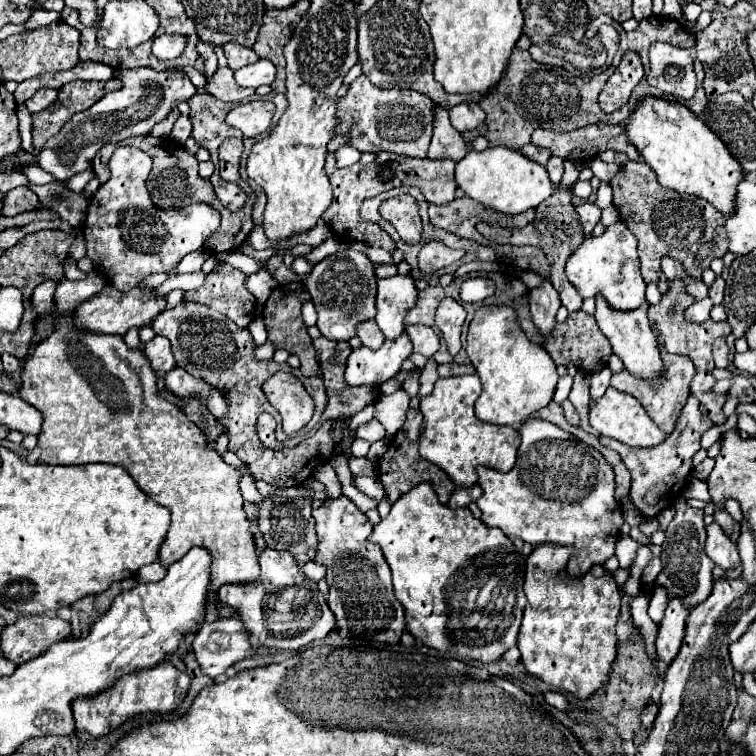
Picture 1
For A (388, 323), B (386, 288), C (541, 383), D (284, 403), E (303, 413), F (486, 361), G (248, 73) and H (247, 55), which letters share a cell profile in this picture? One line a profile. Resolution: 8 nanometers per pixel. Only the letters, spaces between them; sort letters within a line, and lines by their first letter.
A B
C F
D E
G
H

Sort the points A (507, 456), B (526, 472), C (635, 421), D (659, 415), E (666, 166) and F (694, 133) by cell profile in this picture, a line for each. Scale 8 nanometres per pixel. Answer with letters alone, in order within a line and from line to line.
A
B
C
D
E F

